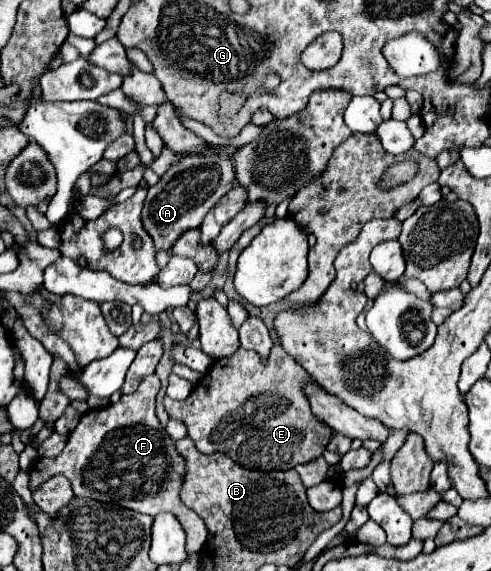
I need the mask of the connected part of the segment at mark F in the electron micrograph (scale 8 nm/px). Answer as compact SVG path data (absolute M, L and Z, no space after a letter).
M148 375L134 393L122 395L118 403L84 413L78 427L68 435L66 447L60 455L38 457L34 461L28 487L30 491L36 491L50 477L64 475L72 483L76 497L116 503L152 517L158 513L172 513L186 531L188 553L200 551L206 543L208 529L204 519L180 501L178 489L184 475L184 459L176 453L170 435L158 423L154 413L158 389L158 377Z

